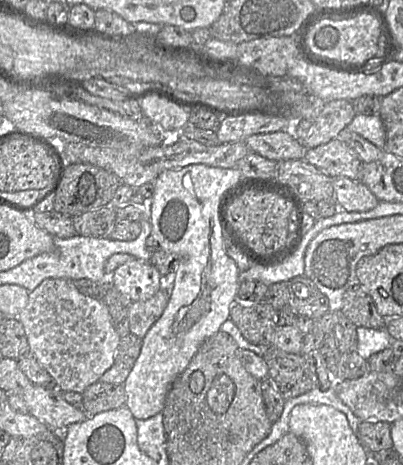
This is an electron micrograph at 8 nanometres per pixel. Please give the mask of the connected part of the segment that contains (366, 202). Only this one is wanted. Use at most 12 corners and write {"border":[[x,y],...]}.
{"border":[[332,177],[334,201],[369,211],[379,199],[359,179]]}

